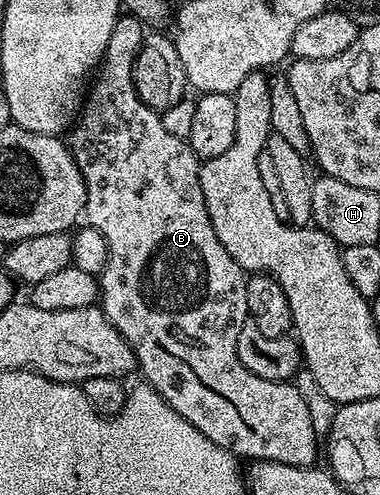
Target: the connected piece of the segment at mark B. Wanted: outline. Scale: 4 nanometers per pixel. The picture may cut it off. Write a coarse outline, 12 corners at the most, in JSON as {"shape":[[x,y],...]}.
{"shape":[[123,16],[69,149],[101,309],[146,385],[247,460],[316,465],[241,364],[248,275],[200,159],[139,99]]}

